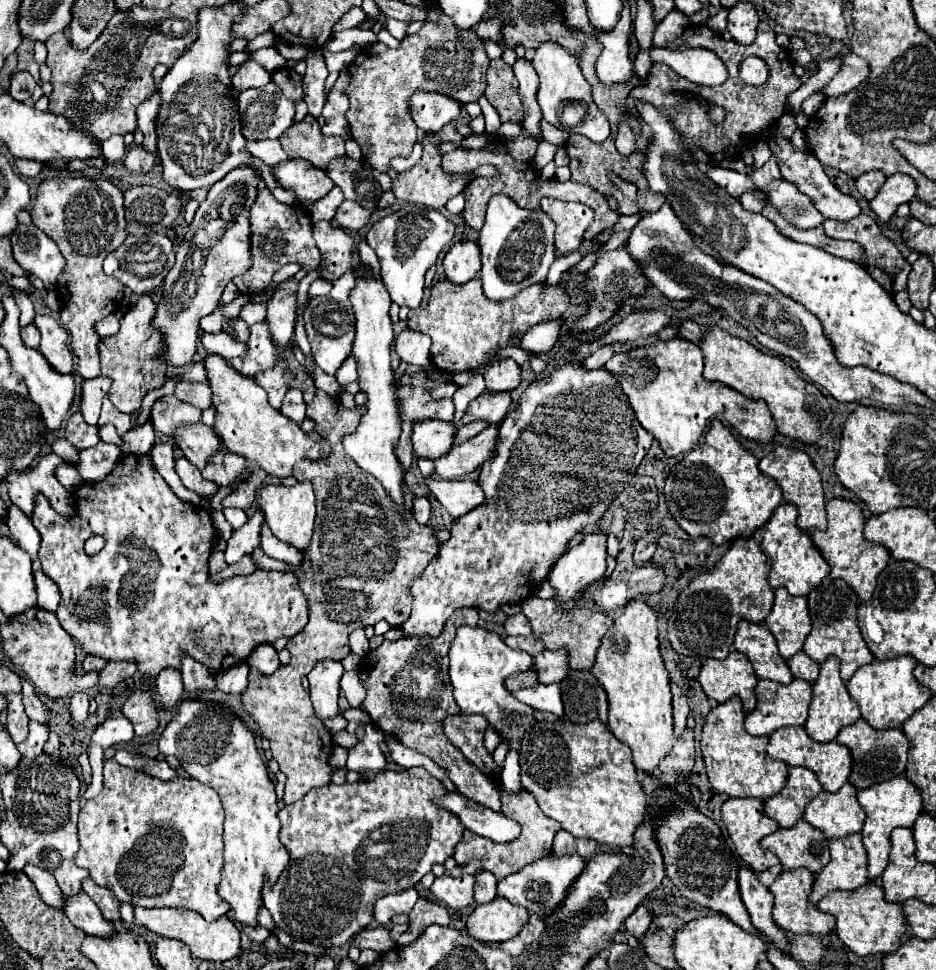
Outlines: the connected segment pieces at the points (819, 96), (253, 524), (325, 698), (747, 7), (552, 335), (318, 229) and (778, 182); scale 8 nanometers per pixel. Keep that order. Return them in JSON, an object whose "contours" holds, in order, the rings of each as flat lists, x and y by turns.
{"contours":[[[817,91,817,93,813,93,811,97,807,97,807,99,801,103,801,111,803,111,805,117,811,117,813,113,819,111,819,107,821,107,823,103,825,103,825,95,823,95,821,91]],[[261,509,255,511,255,515,239,529,233,531,231,539,227,541,227,549,225,549,225,561,237,563,243,555,253,553,259,543,261,543,261,527,265,525,265,515]],[[321,661,313,667,309,677,309,693,315,715,319,721,333,719,339,715,337,699,339,699,339,679,343,675,343,665,339,661]],[[739,1,735,7,729,9,727,29,731,31,731,35,737,43,745,43,745,45,753,43,757,23,759,23,759,15,757,15,755,3]],[[561,319,544,321,535,325,523,335,520,348,535,354,547,353,557,343,561,326]],[[317,221,313,225,313,237,321,251,325,279,337,281,345,271,357,267,357,245,349,233,329,227,327,221]],[[773,179,761,193,773,203,777,213,797,229,813,229,825,221,815,203,787,179]]]}

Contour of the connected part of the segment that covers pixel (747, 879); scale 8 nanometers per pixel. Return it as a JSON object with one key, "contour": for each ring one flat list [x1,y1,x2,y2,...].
{"contour":[[739,869,739,891,751,915,753,927,777,949,789,953,789,939,785,937,785,931,779,929,773,921,773,893,769,887,765,887,751,869]]}

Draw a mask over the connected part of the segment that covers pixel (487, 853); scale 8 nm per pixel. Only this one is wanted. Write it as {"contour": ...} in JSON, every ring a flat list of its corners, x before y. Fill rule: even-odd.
{"contour":[[523,791,521,795,503,793,501,801,503,801,503,813,509,815,509,819,515,819,523,827,521,835,517,839,513,839,511,843,494,843,488,838,479,837,472,831,465,831,461,843,457,843,457,847,455,847,455,855,453,855,459,865,465,865,473,859,483,859,483,869,491,871,497,879,503,879,511,873,517,873,525,865,547,857,551,853,551,843,553,843,557,831,561,831,561,825,557,821,553,821,551,817,547,817,541,811,541,807,537,807,537,801,529,791]]}

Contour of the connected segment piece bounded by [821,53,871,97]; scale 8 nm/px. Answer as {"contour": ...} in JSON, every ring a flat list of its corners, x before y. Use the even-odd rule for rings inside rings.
{"contour":[[847,53,845,59,843,59,841,71,821,91,827,97,837,97,841,93,849,93,849,91,853,91,855,87,859,87,869,77,869,71,871,69,869,69,869,63,865,59,861,59,855,53]]}

